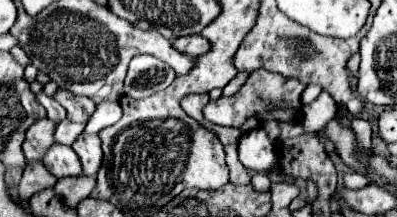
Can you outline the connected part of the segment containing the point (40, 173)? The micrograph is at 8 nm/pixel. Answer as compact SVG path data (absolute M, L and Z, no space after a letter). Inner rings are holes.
M28 161L18 185L18 195L22 201L30 201L34 193L52 189L54 185L56 185L56 177L40 161Z

